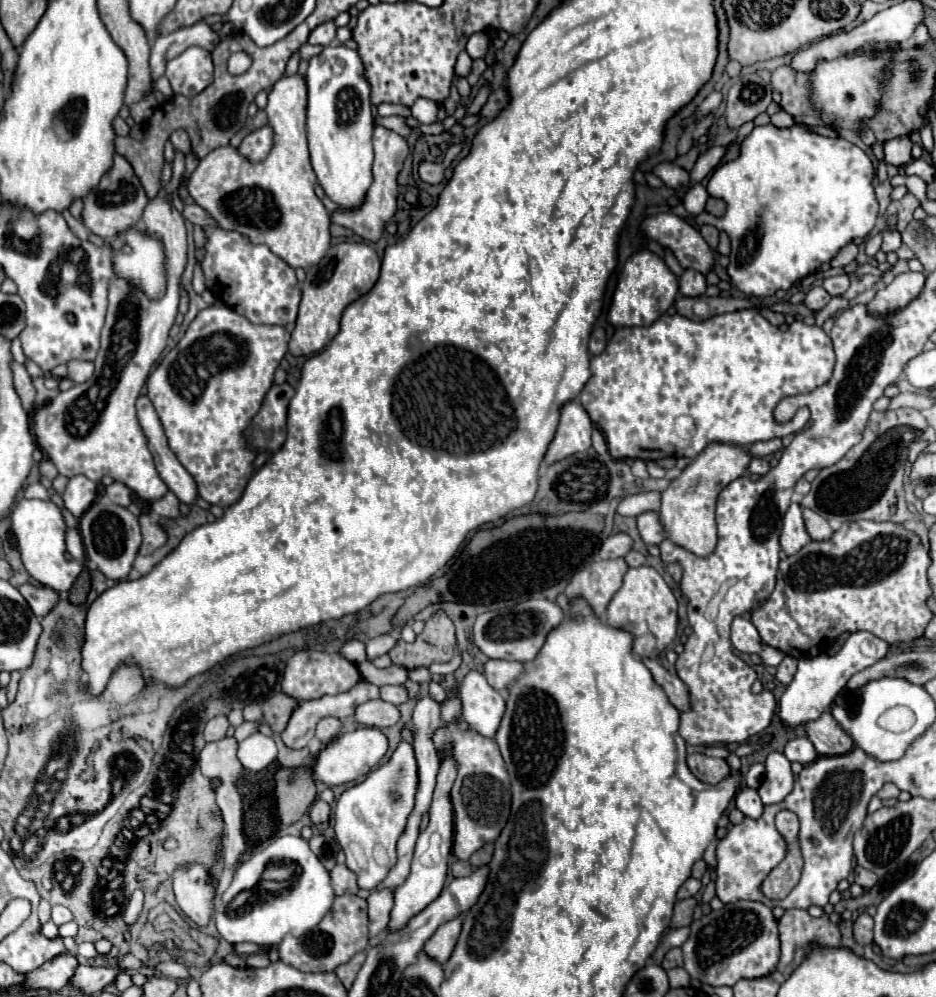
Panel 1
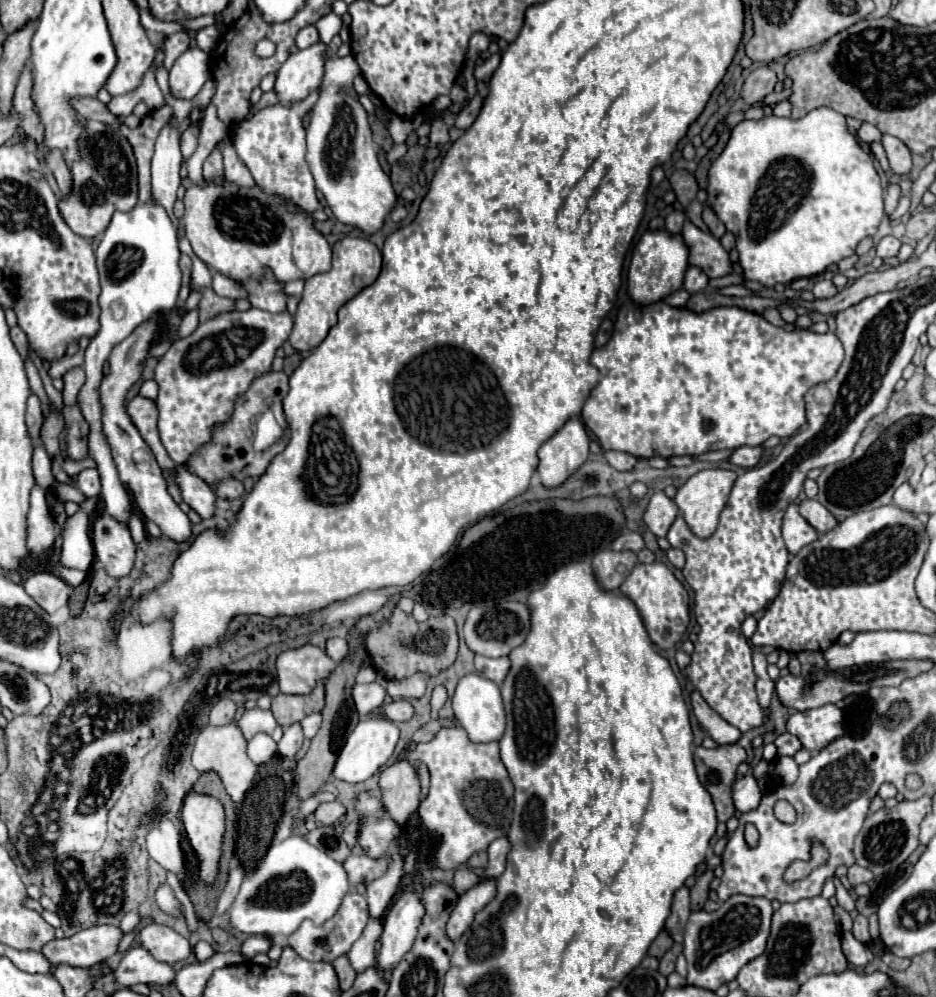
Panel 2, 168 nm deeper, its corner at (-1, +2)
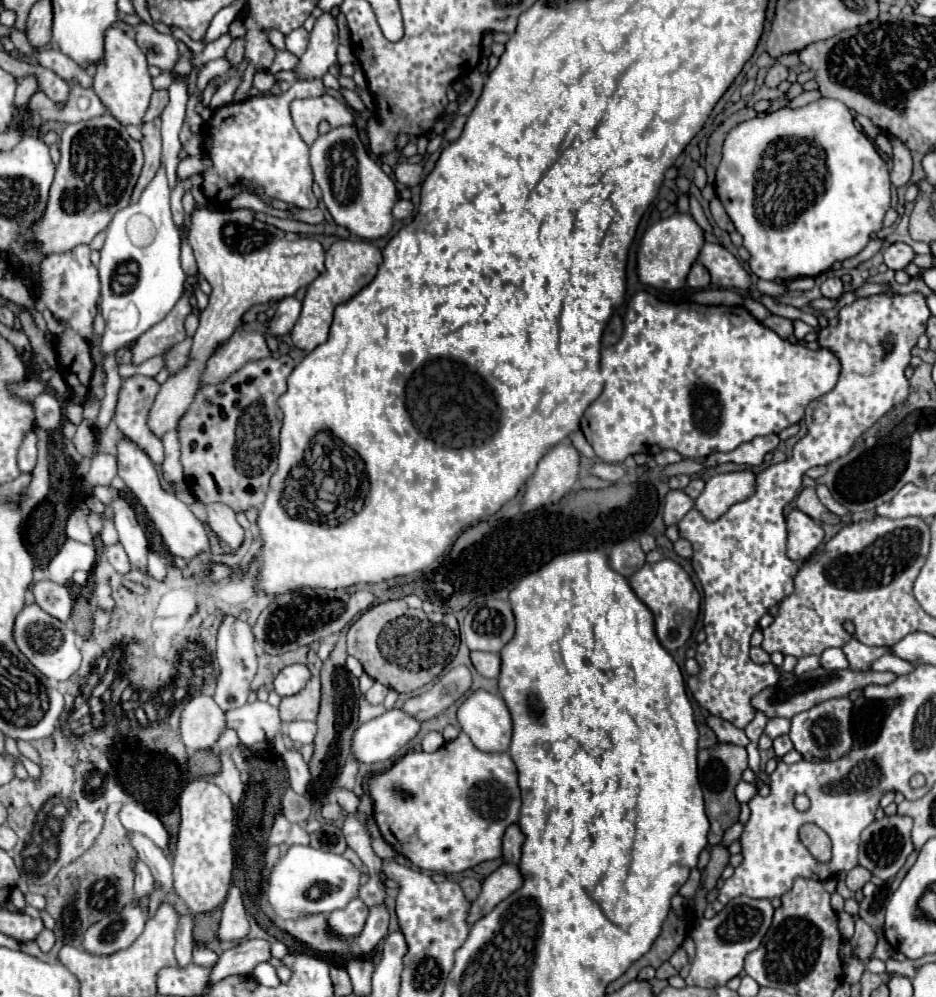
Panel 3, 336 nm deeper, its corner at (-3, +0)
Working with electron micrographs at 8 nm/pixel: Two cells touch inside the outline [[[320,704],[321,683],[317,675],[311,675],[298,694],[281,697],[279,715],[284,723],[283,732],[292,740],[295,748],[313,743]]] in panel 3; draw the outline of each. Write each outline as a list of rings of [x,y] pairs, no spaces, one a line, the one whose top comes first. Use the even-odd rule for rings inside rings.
[[[311,675],[304,688],[294,696],[281,697],[279,715],[284,724],[292,721],[316,722],[321,704],[319,676]]]
[[[292,721],[284,724],[283,732],[292,740],[295,748],[313,743],[317,734],[317,723],[310,721]]]

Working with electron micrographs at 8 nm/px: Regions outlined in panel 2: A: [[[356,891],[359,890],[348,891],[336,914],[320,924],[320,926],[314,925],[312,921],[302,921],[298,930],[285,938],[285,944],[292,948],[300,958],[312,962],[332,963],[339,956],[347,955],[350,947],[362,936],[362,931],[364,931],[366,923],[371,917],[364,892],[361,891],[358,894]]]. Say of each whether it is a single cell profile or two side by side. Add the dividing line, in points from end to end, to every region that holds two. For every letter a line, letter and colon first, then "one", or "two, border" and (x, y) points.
A: one

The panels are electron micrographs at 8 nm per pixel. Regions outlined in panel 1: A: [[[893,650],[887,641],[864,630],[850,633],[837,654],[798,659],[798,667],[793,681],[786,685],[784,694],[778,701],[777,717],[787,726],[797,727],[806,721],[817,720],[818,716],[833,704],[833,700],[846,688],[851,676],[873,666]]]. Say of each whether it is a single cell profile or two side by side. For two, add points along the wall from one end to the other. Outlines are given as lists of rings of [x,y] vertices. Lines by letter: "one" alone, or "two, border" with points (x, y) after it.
A: one

